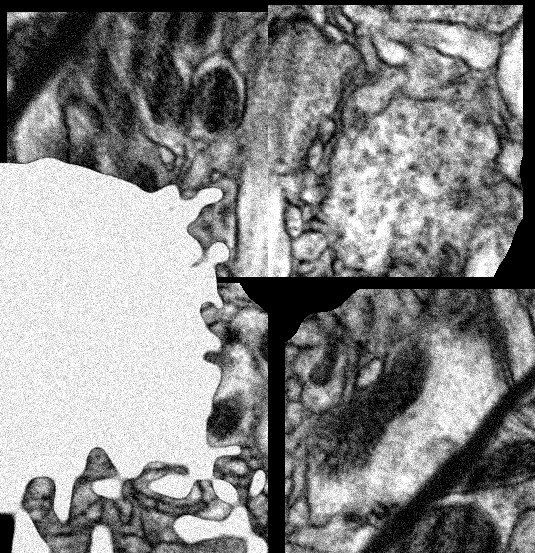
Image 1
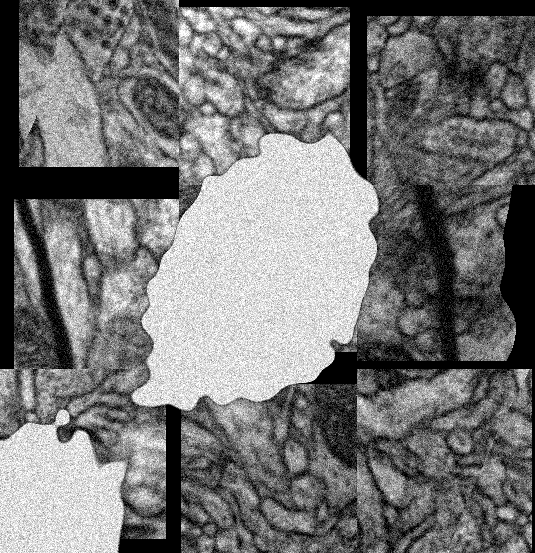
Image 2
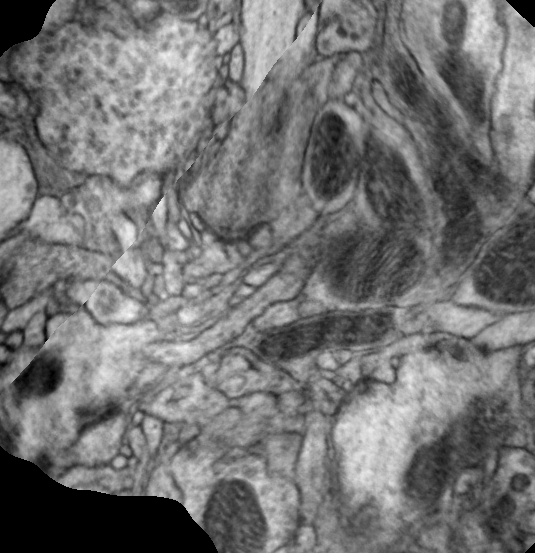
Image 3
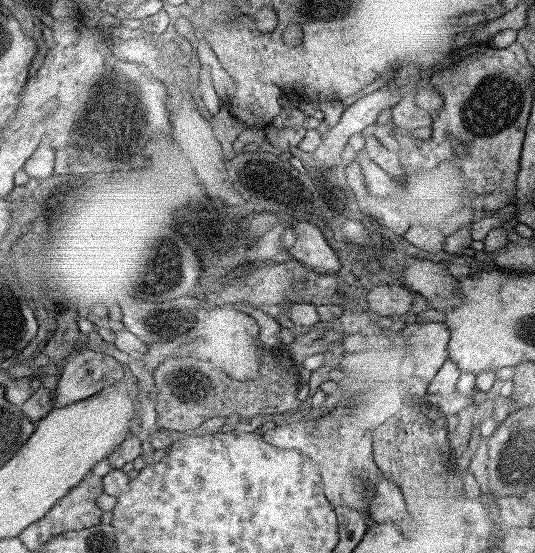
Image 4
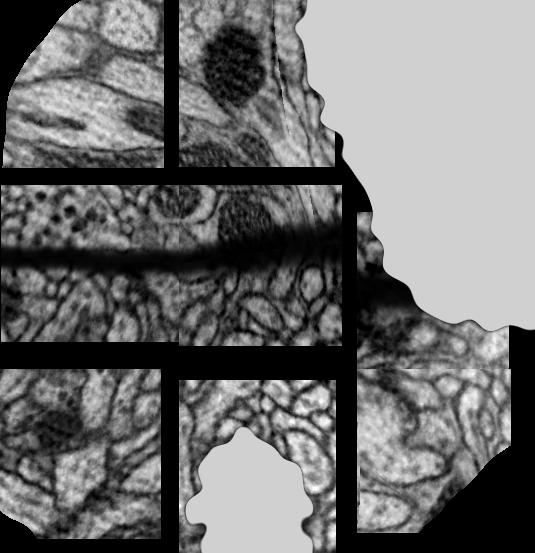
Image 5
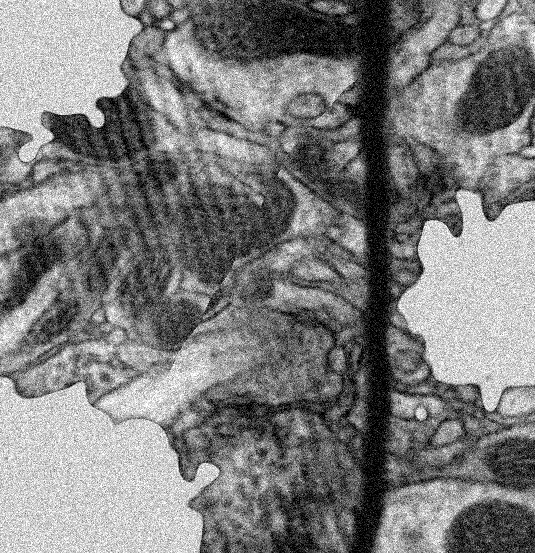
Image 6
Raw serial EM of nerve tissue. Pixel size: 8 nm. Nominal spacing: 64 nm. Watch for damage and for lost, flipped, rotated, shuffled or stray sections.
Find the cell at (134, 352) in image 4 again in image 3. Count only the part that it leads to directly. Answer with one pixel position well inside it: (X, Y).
(341, 79)

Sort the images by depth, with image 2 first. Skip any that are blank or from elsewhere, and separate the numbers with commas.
2, 5, 6, 1, 3, 4

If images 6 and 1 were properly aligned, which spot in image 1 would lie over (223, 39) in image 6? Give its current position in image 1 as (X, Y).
(340, 462)

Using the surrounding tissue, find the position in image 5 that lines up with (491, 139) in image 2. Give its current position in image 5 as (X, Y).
(80, 314)

